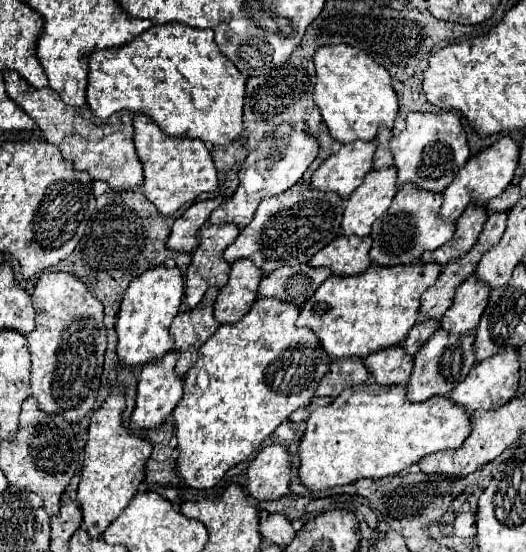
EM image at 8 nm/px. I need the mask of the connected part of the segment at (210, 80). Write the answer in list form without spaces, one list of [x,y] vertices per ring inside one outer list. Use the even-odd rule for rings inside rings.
[[[162,24],[136,36],[130,44],[112,50],[98,50],[90,60],[86,102],[96,118],[108,120],[120,110],[150,116],[166,136],[198,138],[208,146],[226,146],[242,132],[246,78],[238,68],[218,50],[212,30],[196,30],[186,24]]]

